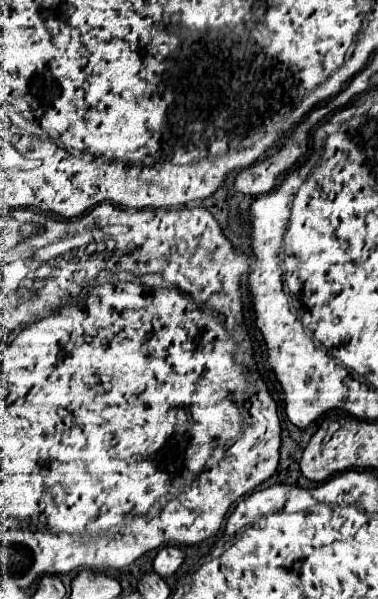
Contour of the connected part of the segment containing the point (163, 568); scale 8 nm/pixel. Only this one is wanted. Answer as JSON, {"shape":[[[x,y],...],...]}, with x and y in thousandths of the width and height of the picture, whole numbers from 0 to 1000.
{"shape":[[[439,910],[434,917],[423,917],[423,923],[407,933],[407,953],[429,963],[444,963],[471,953],[481,937],[487,937],[487,920],[471,913]]]}

